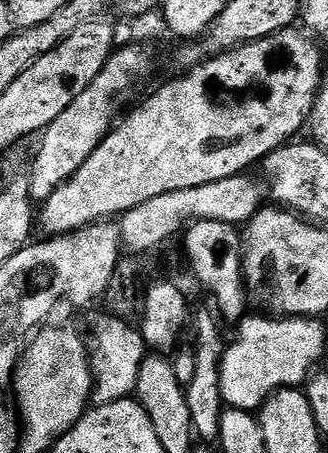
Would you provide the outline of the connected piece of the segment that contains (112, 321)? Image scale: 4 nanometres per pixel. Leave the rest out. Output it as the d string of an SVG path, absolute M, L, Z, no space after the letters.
M112 314L104 315L94 318L93 340L91 336L91 363L95 385L91 400L94 405L130 399L137 391L139 368L143 366L147 355L147 345L140 327Z

